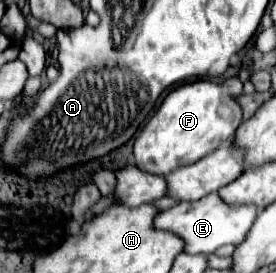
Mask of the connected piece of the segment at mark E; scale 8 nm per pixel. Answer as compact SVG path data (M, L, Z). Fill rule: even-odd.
M207 194L197 202L179 202L155 216L155 230L169 230L183 242L185 254L213 254L223 244L239 244L257 218L255 206L227 206L217 194Z

